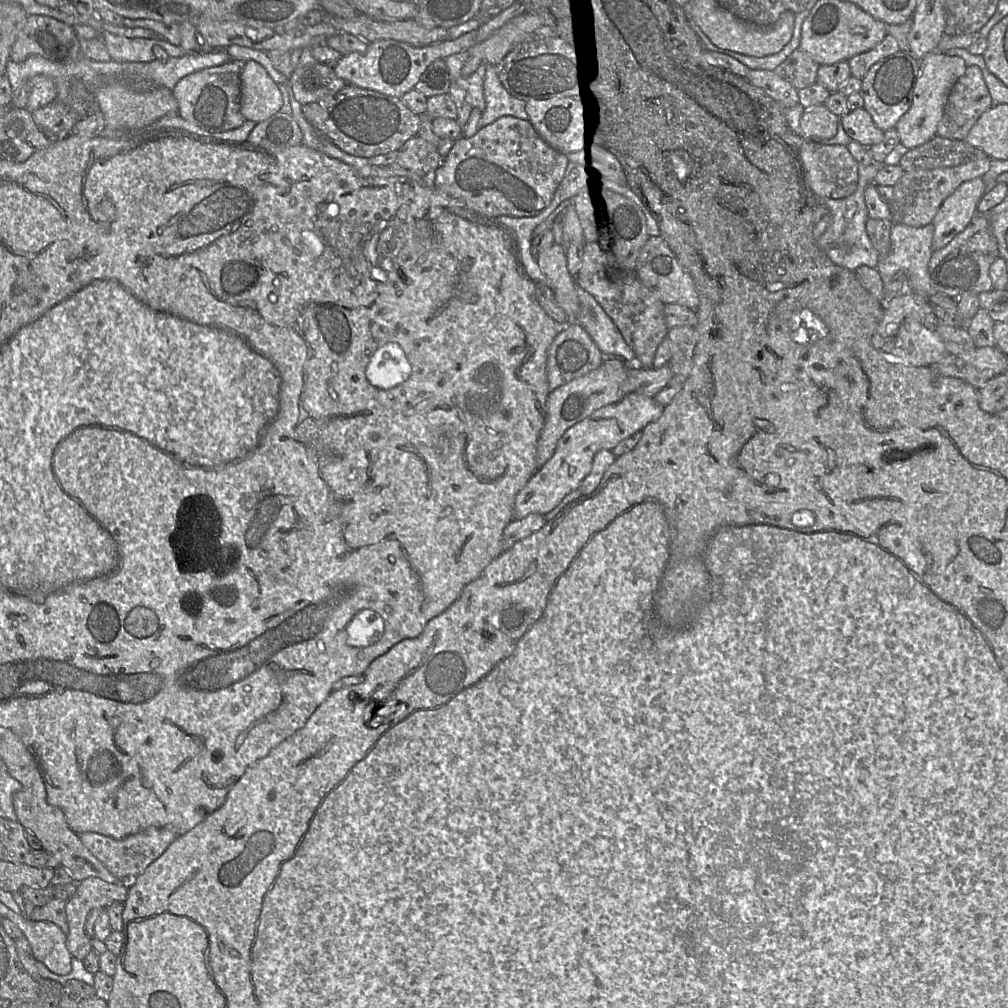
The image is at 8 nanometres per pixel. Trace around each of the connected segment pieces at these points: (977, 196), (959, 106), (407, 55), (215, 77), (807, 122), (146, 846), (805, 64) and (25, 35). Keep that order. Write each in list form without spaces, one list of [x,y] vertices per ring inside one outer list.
[[[978,177],[962,183],[944,200],[932,221],[933,251],[945,247],[968,226],[978,213],[977,206],[984,194],[984,181]]]
[[[967,66],[950,90],[937,136],[965,140],[980,116],[993,106],[981,70]]]
[[[470,31],[454,40],[447,39],[424,47],[413,47],[392,39],[377,40],[370,42],[365,51],[341,56],[333,71],[347,84],[400,98],[415,87],[422,73],[432,62],[467,50],[475,43],[476,31]]]
[[[231,59],[222,65],[202,69],[179,80],[172,90],[172,94],[178,103],[179,115],[210,133],[240,127],[246,120],[241,114],[240,80],[245,63]]]
[[[820,104],[805,108],[799,126],[805,138],[827,140],[836,135],[839,119],[824,104]]]
[[[149,827],[139,833],[123,839],[114,839],[94,832],[77,833],[84,846],[112,873],[122,881],[131,881],[143,873],[146,868],[158,859],[178,836],[169,827]]]
[[[798,48],[774,72],[800,90],[816,83],[819,67],[816,61]]]
[[[28,15],[23,29],[12,46],[10,60],[20,63],[30,56],[39,55],[49,60],[63,61],[76,39],[74,28],[68,24],[49,16]]]

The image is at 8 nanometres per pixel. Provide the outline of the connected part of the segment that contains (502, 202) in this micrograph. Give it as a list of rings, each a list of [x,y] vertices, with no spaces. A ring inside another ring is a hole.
[[[503,116],[479,129],[470,138],[461,136],[442,163],[430,177],[436,190],[463,201],[481,216],[496,219],[501,216],[530,218],[544,210],[564,178],[568,157],[547,144],[535,131],[529,120]]]

